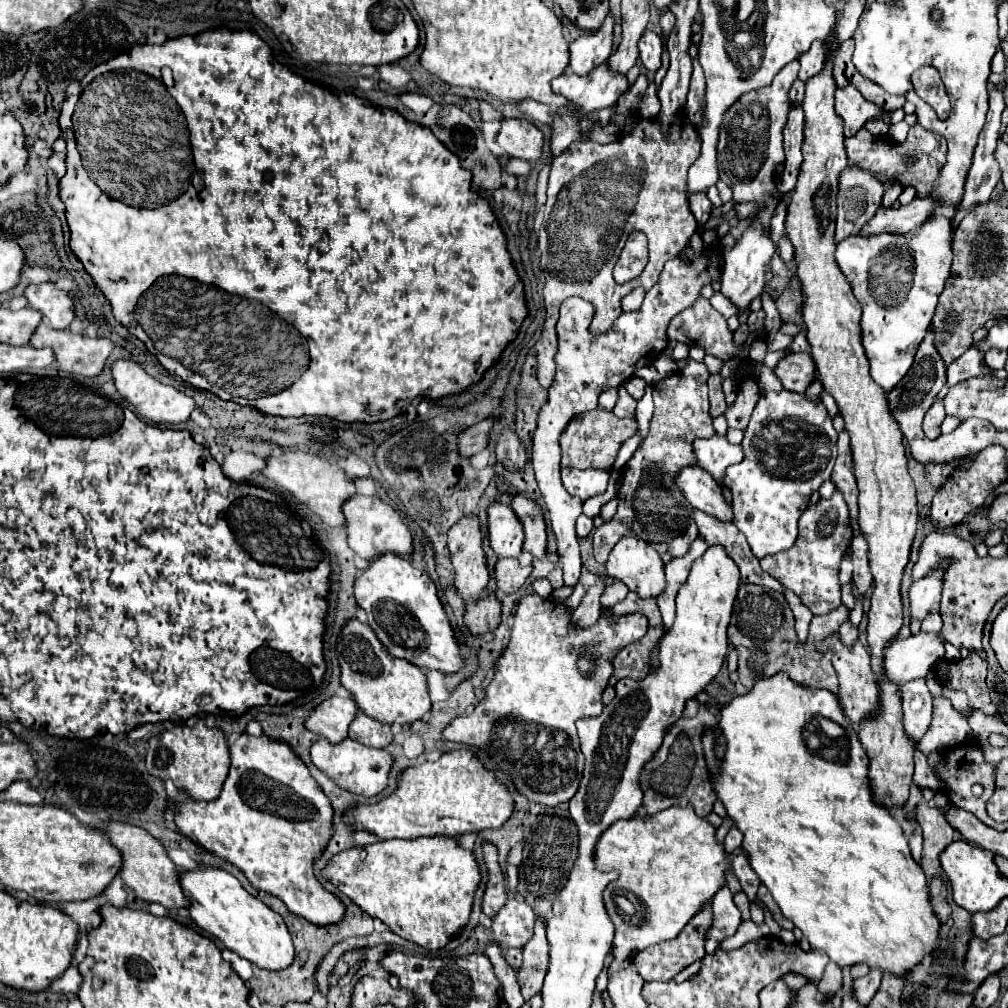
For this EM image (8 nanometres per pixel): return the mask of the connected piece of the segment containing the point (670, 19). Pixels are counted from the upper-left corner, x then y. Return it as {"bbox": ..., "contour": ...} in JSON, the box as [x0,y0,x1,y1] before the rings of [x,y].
{"bbox":[660,11,675,50],"contour":[[[665,11],[661,14],[660,17],[660,26],[662,28],[662,34],[663,34],[663,50],[667,50],[667,39],[669,34],[671,33],[674,25],[675,25],[675,16],[670,11]]]}

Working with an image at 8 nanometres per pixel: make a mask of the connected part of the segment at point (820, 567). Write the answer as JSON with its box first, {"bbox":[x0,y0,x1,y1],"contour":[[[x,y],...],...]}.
{"bbox":[761,491,851,615],"contour":[[[835,491],[829,499],[819,499],[815,505],[809,505],[801,519],[799,519],[799,537],[797,543],[777,555],[767,555],[761,559],[761,567],[763,571],[767,571],[771,577],[775,577],[783,587],[791,589],[809,609],[813,615],[823,615],[829,613],[833,609],[837,609],[841,605],[841,583],[837,577],[839,571],[839,563],[845,557],[849,545],[851,545],[851,525],[849,525],[849,513],[845,507],[845,499],[841,495],[841,491]]]}

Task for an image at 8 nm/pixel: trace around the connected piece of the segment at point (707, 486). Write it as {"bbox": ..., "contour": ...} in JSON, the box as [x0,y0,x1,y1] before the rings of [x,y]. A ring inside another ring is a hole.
{"bbox":[677,465,733,523],"contour":[[[699,465],[685,467],[685,471],[681,471],[681,475],[677,475],[677,485],[683,489],[687,501],[695,509],[699,509],[719,521],[725,521],[725,523],[733,521],[731,503],[723,497],[719,483],[713,479],[713,475],[709,475]]]}

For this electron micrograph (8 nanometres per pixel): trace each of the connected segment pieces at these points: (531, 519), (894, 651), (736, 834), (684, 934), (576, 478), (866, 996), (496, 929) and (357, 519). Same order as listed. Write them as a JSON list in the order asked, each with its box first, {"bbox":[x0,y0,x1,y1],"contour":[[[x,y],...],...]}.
[{"bbox":[513,493,547,559],"contour":[[[517,493],[513,499],[513,511],[521,519],[525,527],[525,545],[523,549],[529,551],[533,557],[541,559],[547,551],[547,525],[543,517],[543,509],[529,497]]]},{"bbox":[885,631,945,683],"contour":[[[919,631],[907,639],[895,639],[885,649],[885,671],[895,683],[907,683],[909,679],[925,677],[945,659],[941,633]]]},{"bbox":[725,827,743,853],"contour":[[[731,827],[731,831],[725,837],[725,849],[727,849],[727,853],[737,851],[741,847],[741,841],[743,841],[743,833],[737,827]]]},{"bbox":[635,905,711,981],"contour":[[[709,905],[703,907],[701,913],[697,913],[687,925],[685,929],[671,941],[661,941],[657,945],[651,945],[643,951],[637,953],[635,957],[635,967],[639,971],[639,975],[645,981],[669,981],[675,977],[675,969],[685,969],[687,965],[699,961],[705,955],[705,931],[711,925],[711,915],[709,915]]]},{"bbox":[561,468,607,499],"contour":[[[561,468],[561,480],[567,492],[579,497],[579,499],[589,499],[597,493],[603,493],[607,489],[607,471],[597,471],[597,469],[569,469]]]},{"bbox":[851,969,881,1005],"contour":[[[873,969],[861,977],[861,979],[855,979],[853,985],[851,985],[851,995],[857,1003],[861,1005],[869,1005],[869,1001],[873,999],[873,995],[877,993],[877,987],[881,983],[881,975],[873,975]]]},{"bbox":[493,899,535,947],"contour":[[[509,899],[493,917],[493,933],[505,947],[523,947],[533,937],[535,913],[525,901]]]},{"bbox":[343,495,413,561],"contour":[[[355,495],[343,505],[343,513],[347,519],[347,535],[349,535],[349,547],[363,557],[365,561],[373,561],[373,557],[383,553],[395,553],[395,555],[411,555],[413,553],[413,535],[409,527],[401,521],[399,513],[383,503],[377,497],[363,497]]]}]

